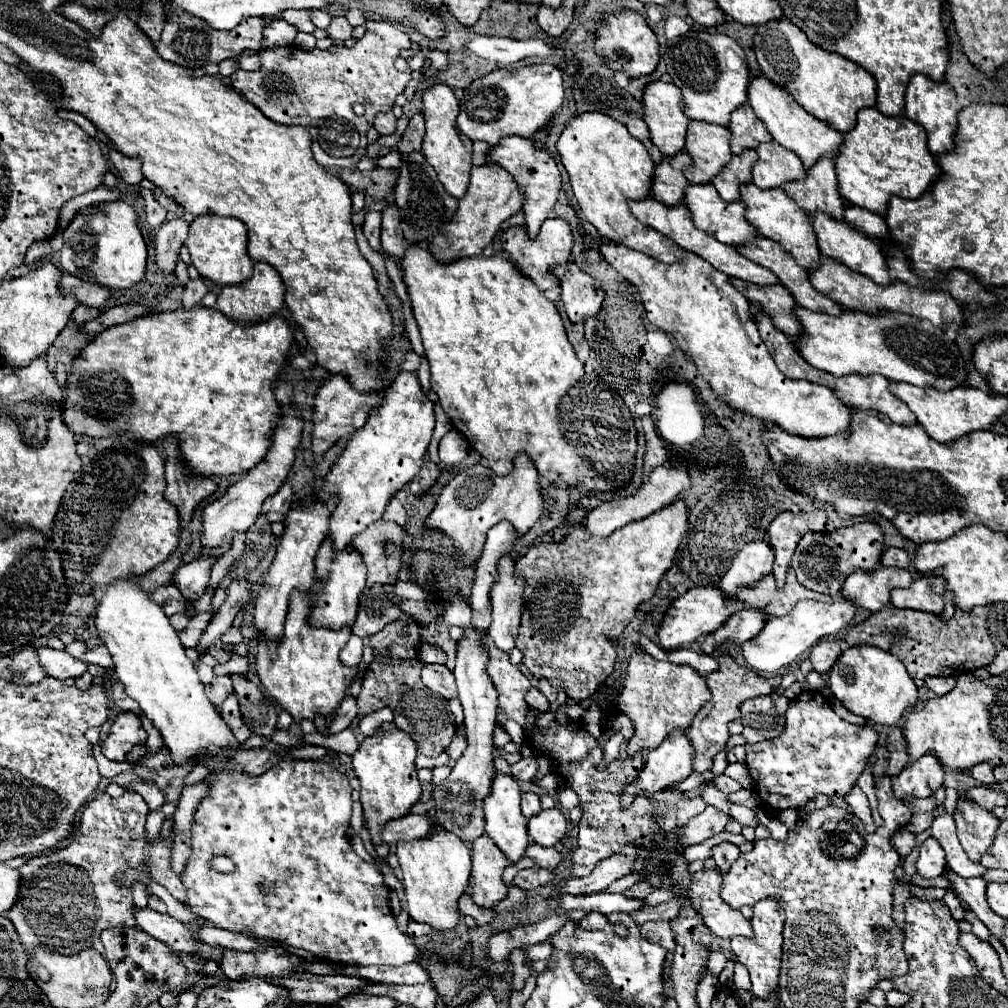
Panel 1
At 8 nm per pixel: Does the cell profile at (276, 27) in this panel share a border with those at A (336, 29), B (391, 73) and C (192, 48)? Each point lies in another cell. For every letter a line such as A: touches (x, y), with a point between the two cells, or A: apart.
A: apart
B: touches (277, 46)
C: touches (262, 35)

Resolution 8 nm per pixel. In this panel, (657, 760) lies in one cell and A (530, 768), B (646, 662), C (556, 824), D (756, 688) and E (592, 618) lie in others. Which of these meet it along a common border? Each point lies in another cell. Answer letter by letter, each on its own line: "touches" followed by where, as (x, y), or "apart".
A: apart
B: touches (664, 739)
C: apart
D: touches (692, 749)
E: apart

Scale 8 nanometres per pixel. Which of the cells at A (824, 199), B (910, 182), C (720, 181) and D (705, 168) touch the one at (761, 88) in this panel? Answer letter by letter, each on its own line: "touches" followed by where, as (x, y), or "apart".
A: touches (818, 159)
B: touches (839, 145)
C: apart
D: apart

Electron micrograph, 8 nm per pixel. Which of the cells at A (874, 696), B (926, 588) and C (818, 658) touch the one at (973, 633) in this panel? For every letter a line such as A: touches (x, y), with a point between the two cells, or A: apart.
A: touches (886, 652)
B: touches (914, 609)
C: touches (843, 642)

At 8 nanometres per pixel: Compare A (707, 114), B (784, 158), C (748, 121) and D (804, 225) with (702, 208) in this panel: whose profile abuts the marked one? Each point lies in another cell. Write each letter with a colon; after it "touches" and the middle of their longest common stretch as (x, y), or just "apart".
A: apart
B: apart
C: apart
D: touches (746, 218)

